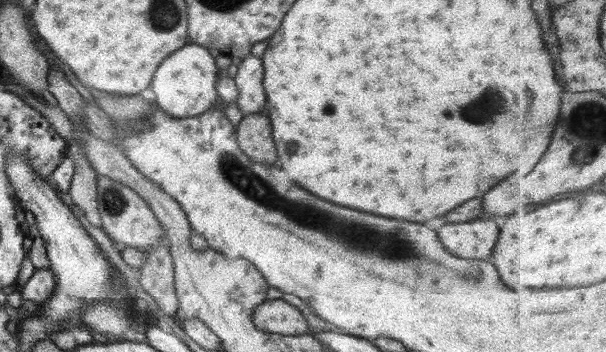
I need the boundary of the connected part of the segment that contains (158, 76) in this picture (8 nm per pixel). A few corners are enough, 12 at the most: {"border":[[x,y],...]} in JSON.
{"border":[[193,42],[157,68],[154,103],[175,118],[216,104],[219,68]]}

